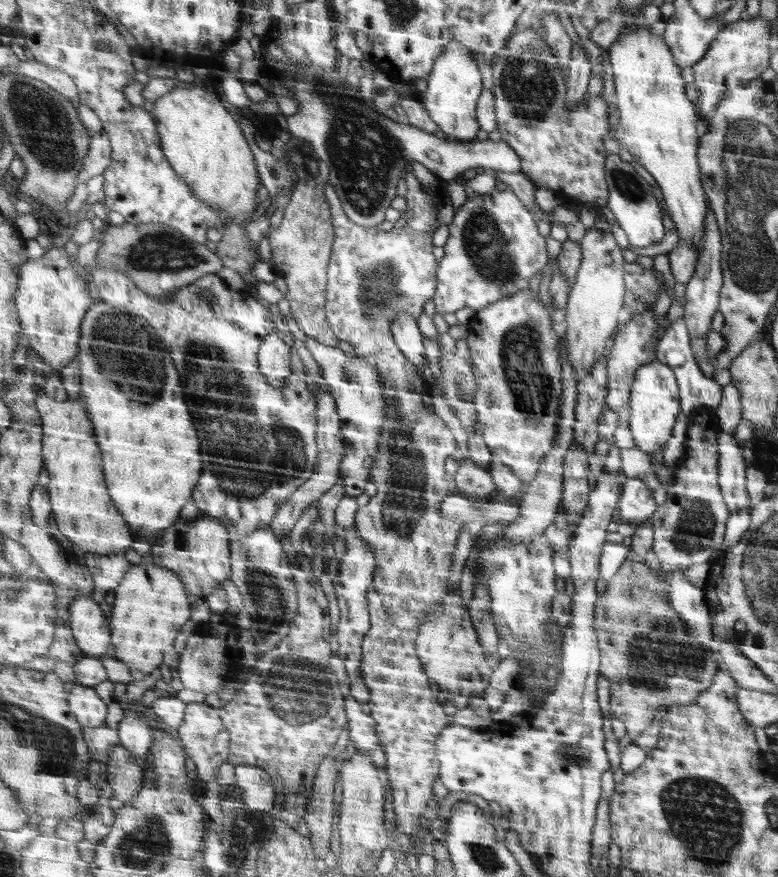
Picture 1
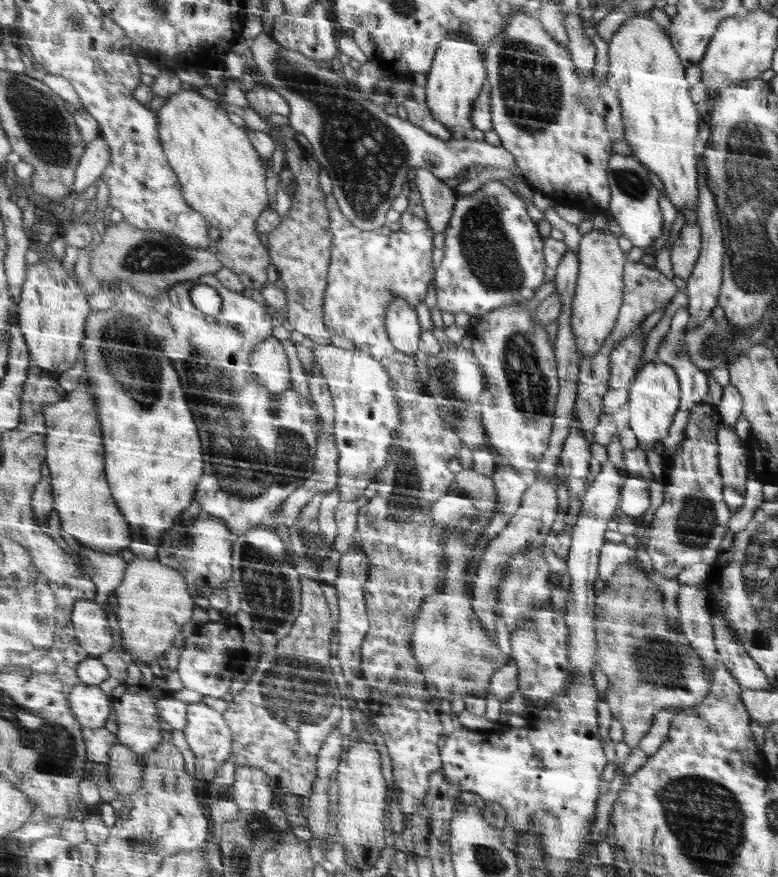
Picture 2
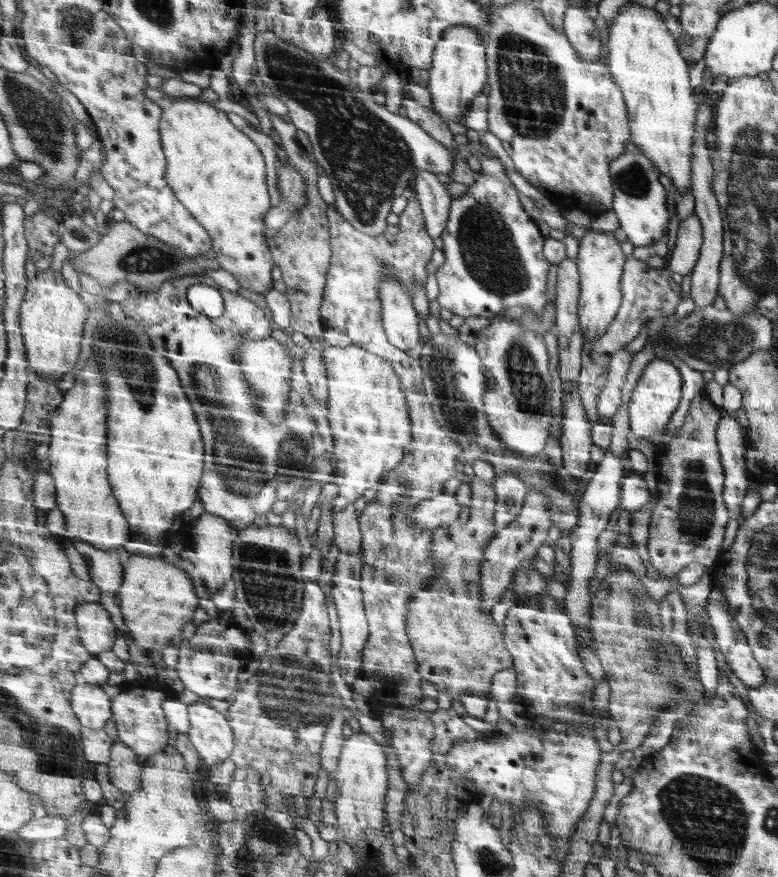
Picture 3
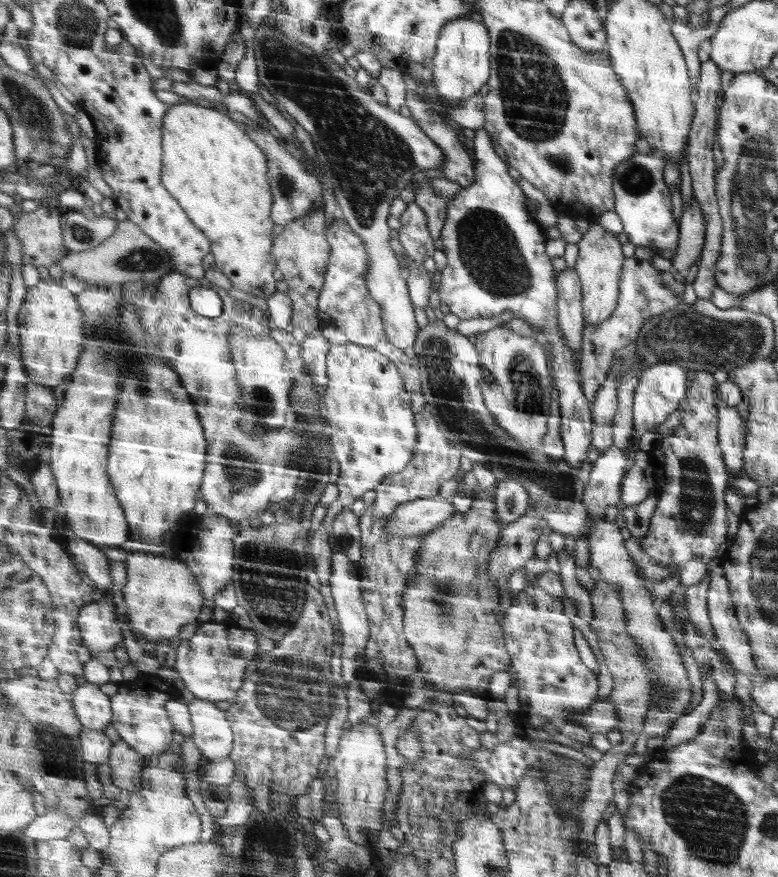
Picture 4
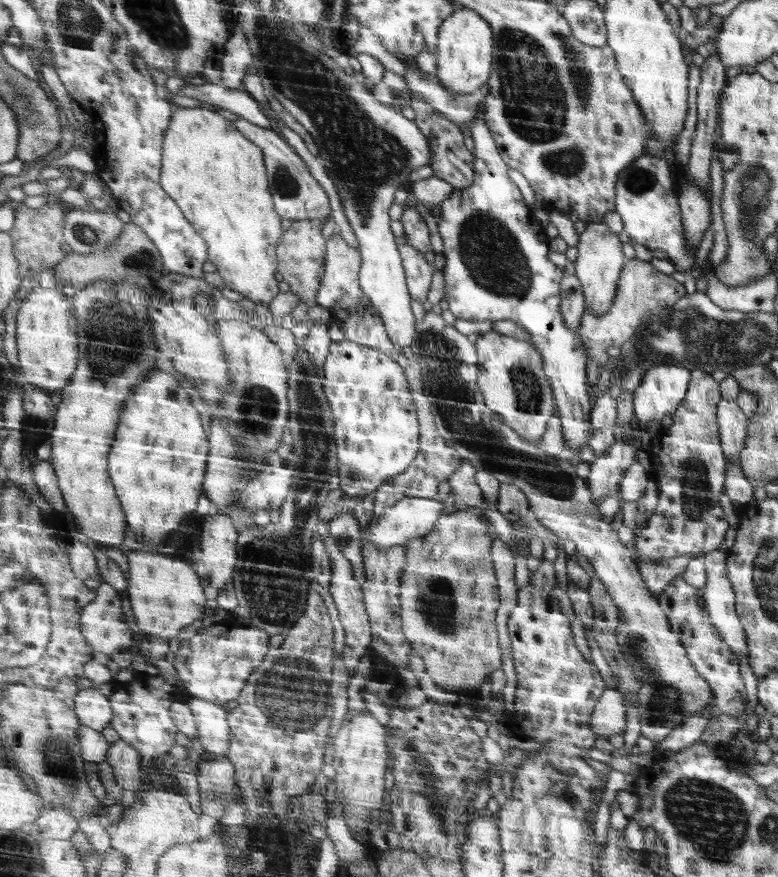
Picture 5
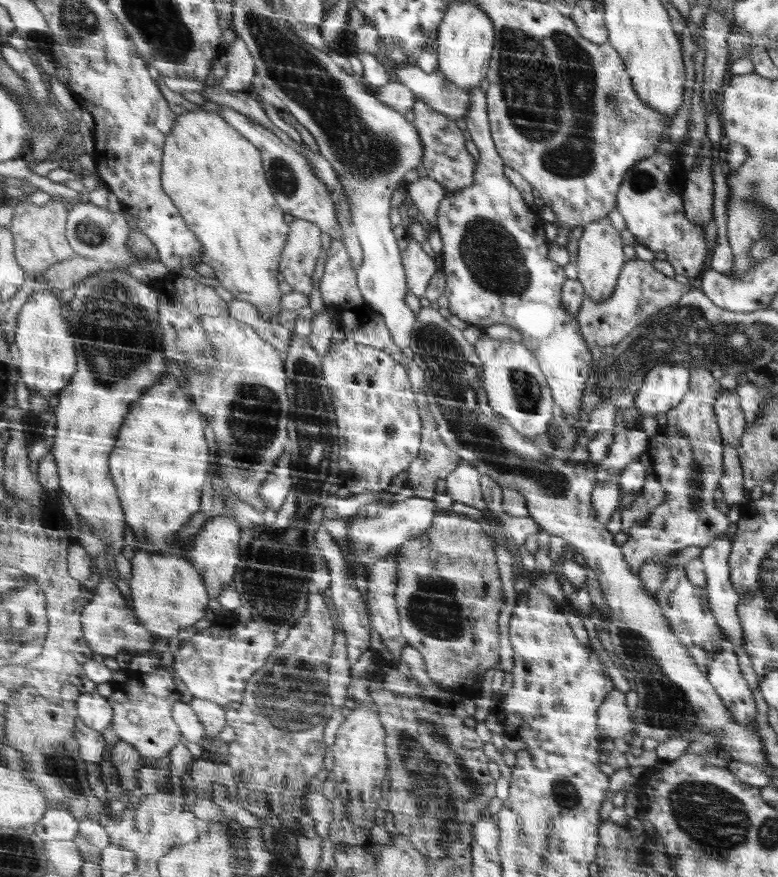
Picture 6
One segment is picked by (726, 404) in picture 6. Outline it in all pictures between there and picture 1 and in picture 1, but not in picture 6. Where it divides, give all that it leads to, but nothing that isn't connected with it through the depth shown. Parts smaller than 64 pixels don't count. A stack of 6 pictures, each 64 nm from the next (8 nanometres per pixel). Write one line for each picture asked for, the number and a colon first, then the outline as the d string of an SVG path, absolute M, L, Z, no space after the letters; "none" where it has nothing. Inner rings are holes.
1: M721 432L717 434L717 484L723 496L723 502L729 514L737 514L749 508L749 496L745 490L745 470L747 462L743 458L741 444L735 442L733 434Z
2: M719 422L717 428L717 458L719 458L719 474L723 484L723 502L731 514L739 512L745 500L745 484L747 484L747 462L749 450L747 444L741 442L731 424Z
3: M719 408L717 424L717 448L723 466L723 502L731 518L741 516L741 504L749 488L747 468L745 468L745 434L735 420L735 414Z
4: M725 402L717 404L717 440L719 450L723 454L723 462L729 472L739 472L743 468L743 448L745 448L745 436L747 436L747 424L739 416L739 410L735 406L727 406Z
5: M721 398L717 402L717 434L721 440L721 450L727 460L737 462L739 450L745 446L747 436L747 424L749 420L733 400Z

